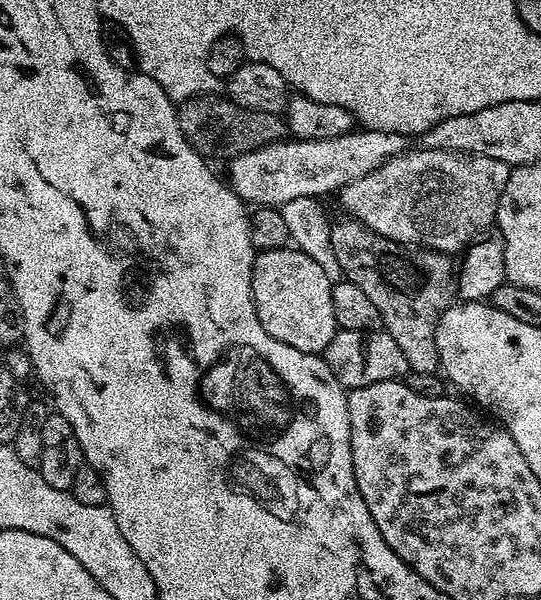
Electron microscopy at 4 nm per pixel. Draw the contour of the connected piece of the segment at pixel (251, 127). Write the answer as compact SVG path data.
M204 95L191 97L178 106L179 125L188 142L203 154L204 158L219 156L224 159L239 157L263 145L272 145L274 141L284 140L289 130L287 122L280 114L249 111L226 96Z

